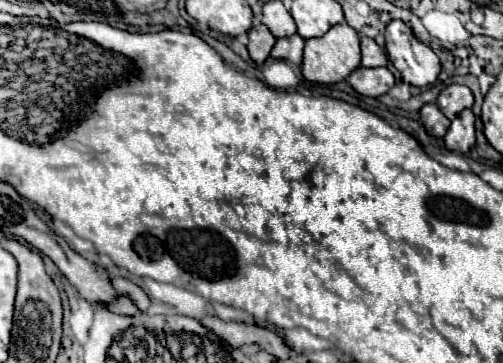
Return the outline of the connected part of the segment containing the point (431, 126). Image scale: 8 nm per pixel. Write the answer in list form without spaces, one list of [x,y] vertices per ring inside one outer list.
[[[428,103],[420,109],[420,121],[424,123],[428,135],[432,137],[444,137],[450,121],[446,119],[446,115],[442,115],[442,111],[436,107],[436,103]]]

